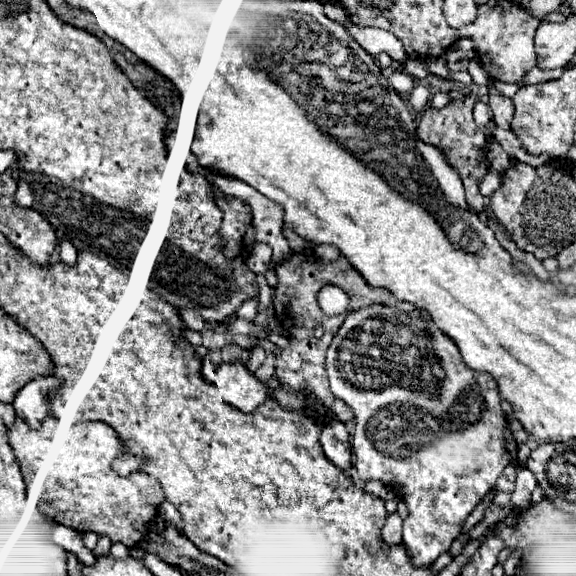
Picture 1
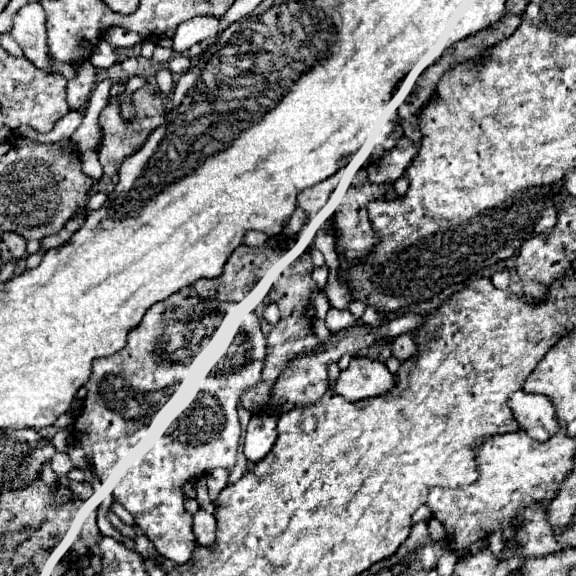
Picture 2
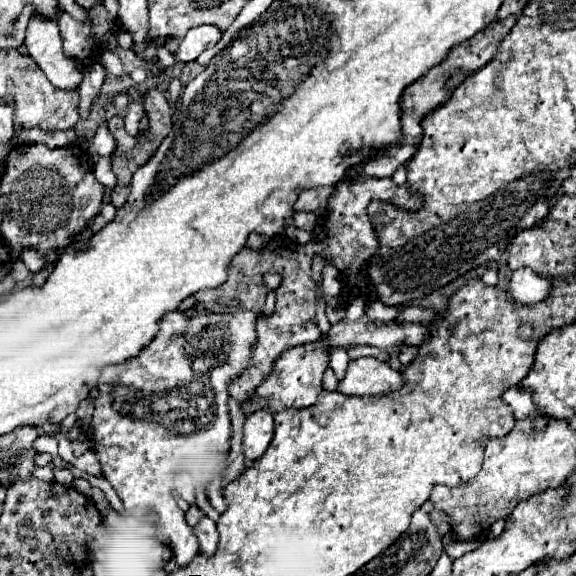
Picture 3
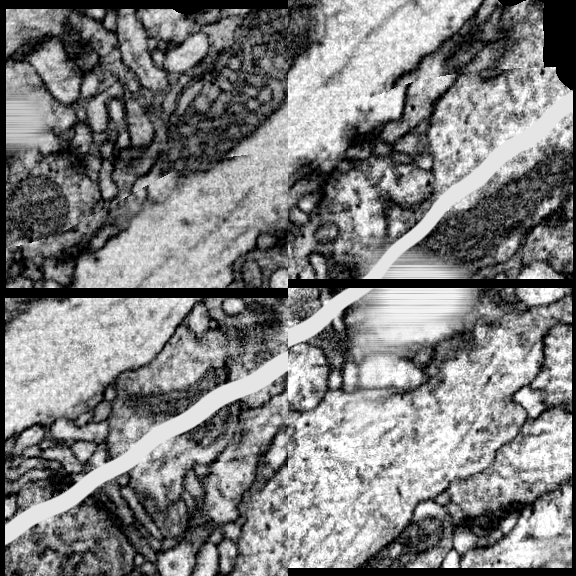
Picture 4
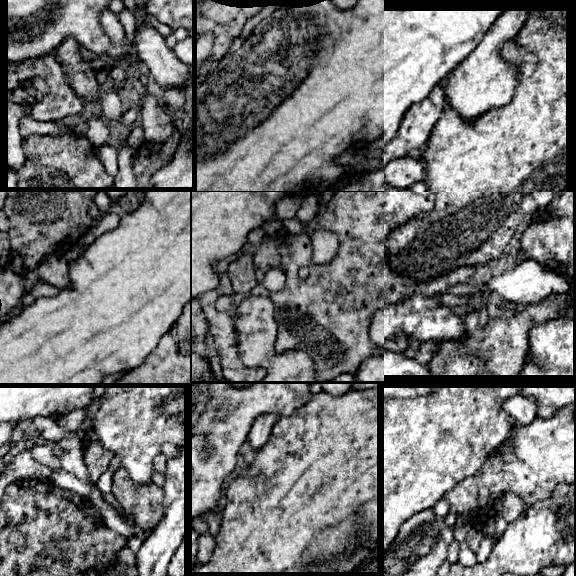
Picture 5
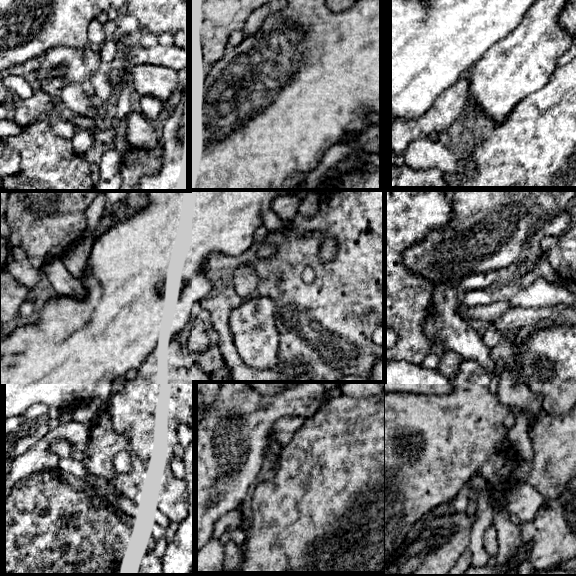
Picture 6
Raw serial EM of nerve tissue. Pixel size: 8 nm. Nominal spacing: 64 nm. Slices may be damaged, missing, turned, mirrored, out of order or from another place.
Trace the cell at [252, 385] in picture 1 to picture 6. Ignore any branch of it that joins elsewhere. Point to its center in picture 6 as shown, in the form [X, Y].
[395, 377]

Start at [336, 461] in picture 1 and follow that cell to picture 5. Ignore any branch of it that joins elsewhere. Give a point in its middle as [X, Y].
[259, 432]

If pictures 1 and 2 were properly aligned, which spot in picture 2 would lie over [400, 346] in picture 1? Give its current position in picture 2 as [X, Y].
[181, 330]

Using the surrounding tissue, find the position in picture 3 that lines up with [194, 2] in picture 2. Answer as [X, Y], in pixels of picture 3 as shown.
[201, 7]

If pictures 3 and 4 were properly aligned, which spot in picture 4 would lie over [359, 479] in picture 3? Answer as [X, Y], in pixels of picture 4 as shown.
[365, 471]

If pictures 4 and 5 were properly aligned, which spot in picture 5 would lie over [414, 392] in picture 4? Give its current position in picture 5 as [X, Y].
[404, 401]

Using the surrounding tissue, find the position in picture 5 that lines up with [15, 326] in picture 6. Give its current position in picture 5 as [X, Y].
[13, 325]

